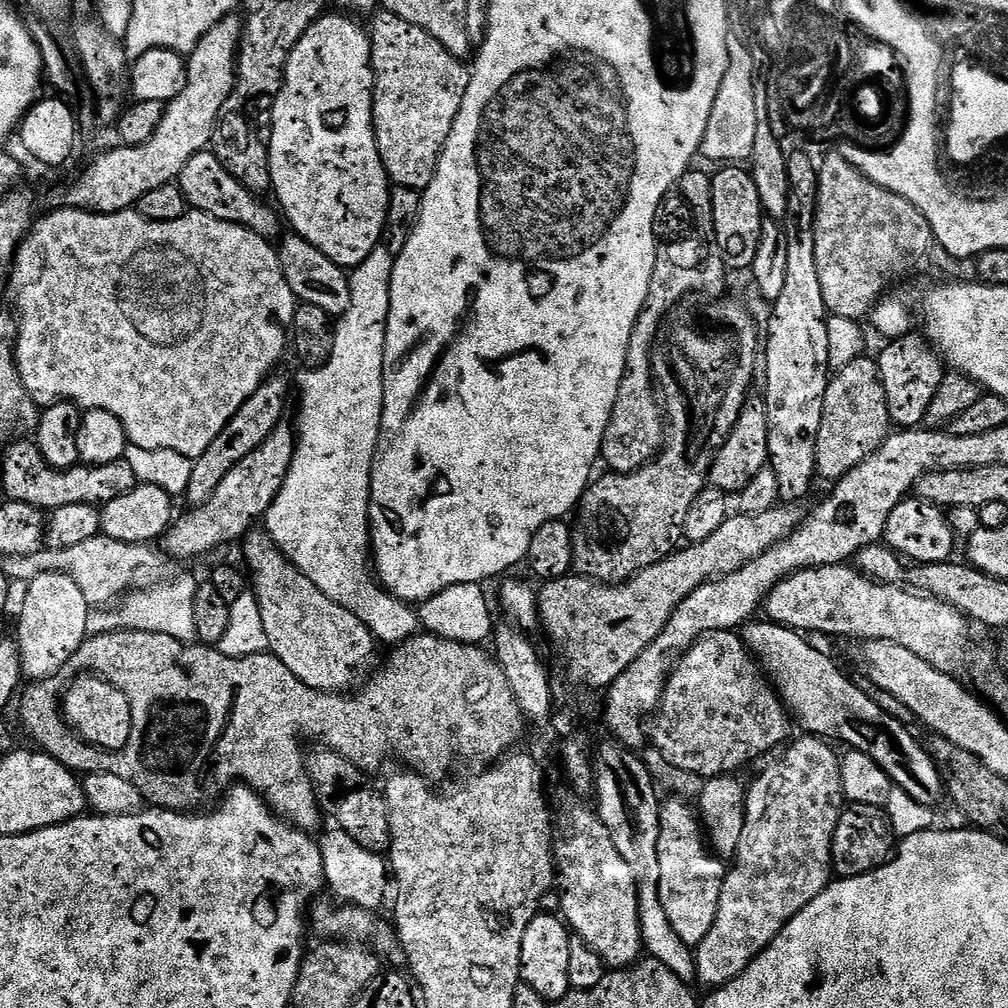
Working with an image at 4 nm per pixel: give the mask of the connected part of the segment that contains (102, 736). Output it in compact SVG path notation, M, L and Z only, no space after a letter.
M80 674L62 696L62 715L64 723L85 745L96 750L120 752L130 738L131 703L122 690L100 677Z

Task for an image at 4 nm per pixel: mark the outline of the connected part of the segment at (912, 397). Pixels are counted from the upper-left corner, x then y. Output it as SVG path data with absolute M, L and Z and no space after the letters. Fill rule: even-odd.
M907 334L896 339L889 339L878 355L880 381L886 394L886 406L897 429L915 428L924 421L924 414L934 394L938 394L938 386L942 386L942 378L946 375L946 365L939 352L928 343L923 335Z

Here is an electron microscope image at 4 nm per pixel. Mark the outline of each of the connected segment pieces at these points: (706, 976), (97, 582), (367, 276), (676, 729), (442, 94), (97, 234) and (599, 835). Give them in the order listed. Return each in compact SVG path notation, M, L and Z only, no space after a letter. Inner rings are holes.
M811 734L801 735L801 740L793 739L791 743L783 749L784 757L777 764L772 764L756 781L746 788L744 798L744 825L742 826L742 838L738 842L738 850L734 854L736 865L727 869L724 882L720 886L720 901L716 910L716 917L710 926L710 930L706 934L706 938L702 938L702 942L695 945L694 955L696 958L696 975L699 983L712 984L711 986L723 986L732 980L735 976L740 976L748 969L748 965L771 944L775 936L784 929L784 925L789 920L793 920L800 911L810 903L814 898L818 898L818 894L822 894L822 890L828 887L833 879L832 870L832 839L834 838L834 830L838 826L838 818L846 807L844 798L844 787L842 786L842 778L840 777L840 761L841 757L836 756L836 752L831 748L827 739Z
M101 534L90 538L90 542L69 546L66 550L48 548L29 556L7 557L2 570L13 582L27 582L47 572L61 572L78 582L78 590L82 590L82 598L86 598L89 606L112 606L133 590L154 588L169 579L169 557L154 549L146 544L118 542Z
M376 247L348 277L350 306L335 321L332 350L317 372L308 372L300 380L300 417L294 420L296 449L284 485L268 508L266 531L295 566L326 598L338 602L350 614L357 616L372 631L381 645L395 646L421 631L419 615L407 603L393 596L387 588L378 586L370 567L370 521L368 499L372 481L372 459L378 446L384 405L384 347L386 318L390 308L390 282L396 265L390 250Z
M735 631L713 632L692 645L672 669L655 716L656 721L650 724L650 744L660 751L659 759L678 770L705 778L720 778L735 773L732 772L735 768L758 759L771 748L779 749L789 739L789 713Z
M380 10L371 17L372 28L370 24L370 39L372 41L372 125L376 131L376 145L378 146L378 154L382 158L384 168L388 171L388 179L393 185L402 188L415 188L423 190L428 187L428 183L434 178L436 167L440 161L440 152L444 148L446 138L450 134L450 130L456 121L458 110L462 106L462 98L464 97L464 87L468 84L468 76L466 68L461 61L450 54L450 50L446 50L446 46L442 46L442 42L438 42L438 38L434 38L426 30L422 30L422 26L414 26L414 22L406 22L406 18L398 18L398 14L387 10Z
M57 208L47 214L49 216L44 216L41 220L39 217L33 223L28 235L20 241L16 255L10 264L10 267L12 267L12 300L16 303L14 315L18 321L16 326L16 370L28 395L31 396L32 401L37 406L58 404L64 401L80 410L105 412L108 416L113 416L122 425L131 447L141 448L142 450L174 450L190 461L196 460L206 450L206 446L210 446L210 442L214 442L214 438L218 438L218 434L226 426L226 422L230 422L230 418L234 418L234 414L238 414L242 402L246 402L246 398L250 398L250 394L254 394L254 390L258 390L258 386L266 379L269 372L279 365L276 363L279 362L280 355L284 352L284 324L291 325L293 323L298 301L282 274L277 249L273 245L271 248L268 245L271 243L265 237L254 234L251 228L244 228L241 224L222 222L210 214L195 210L185 211L184 216L174 218L174 222L150 222L146 218L142 218L140 213L135 210L102 214L101 212L83 212L80 208Z
M572 804L560 812L560 821L554 824L554 892L560 895L559 915L569 929L594 954L600 956L612 970L623 970L636 963L642 956L640 943L640 919L636 902L636 880L632 871L622 862L618 846L610 838L606 826L591 807Z

